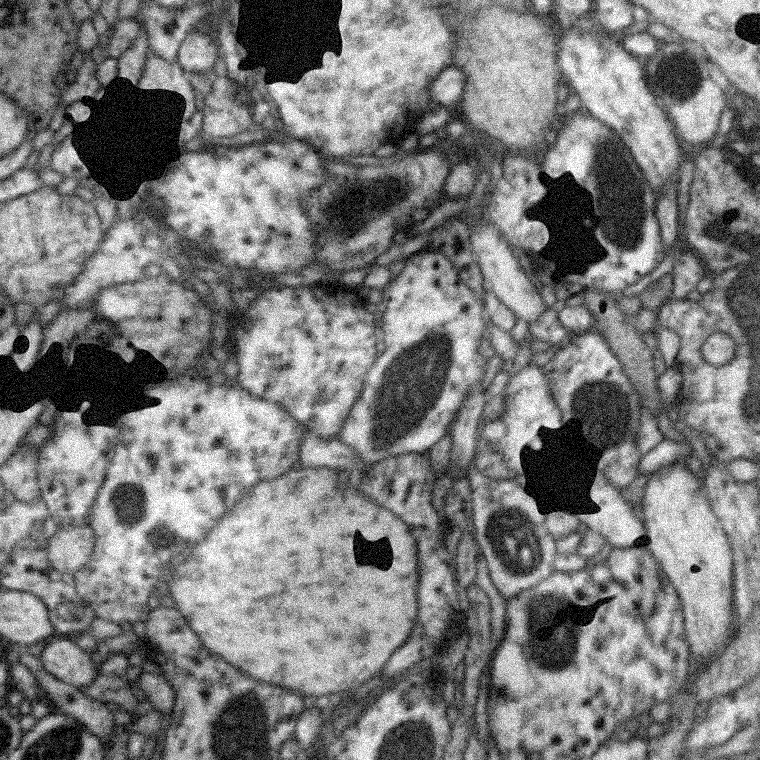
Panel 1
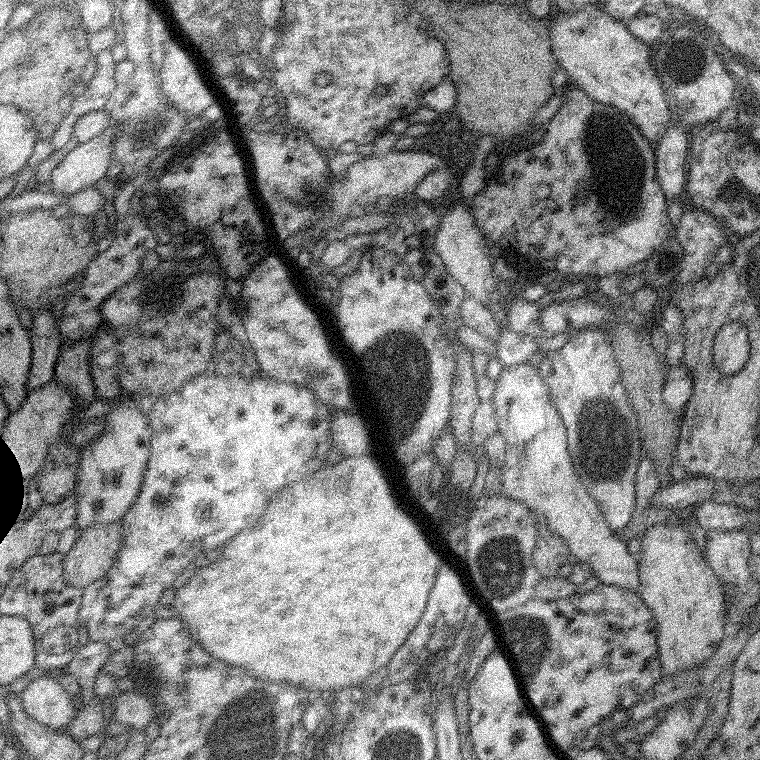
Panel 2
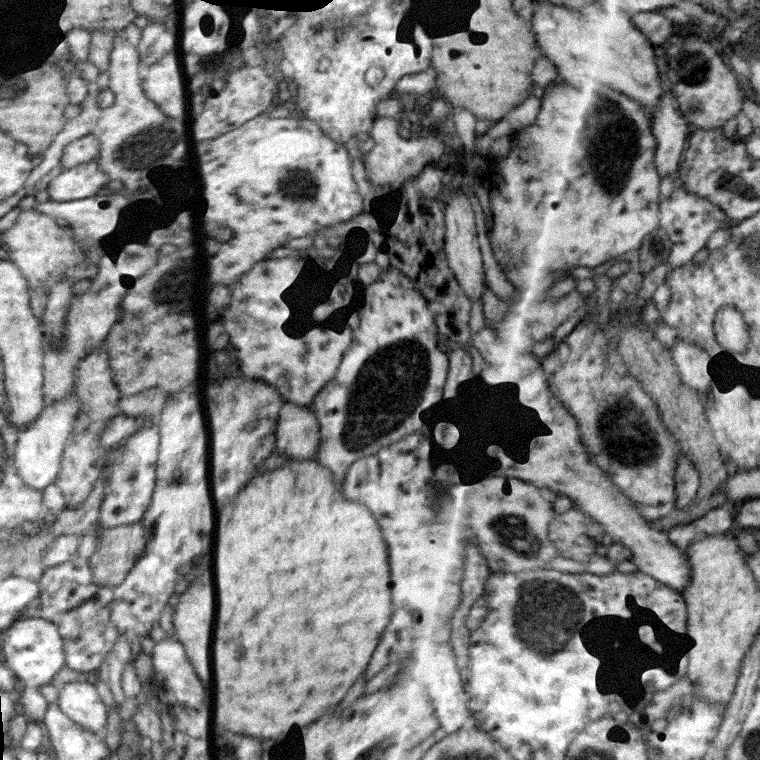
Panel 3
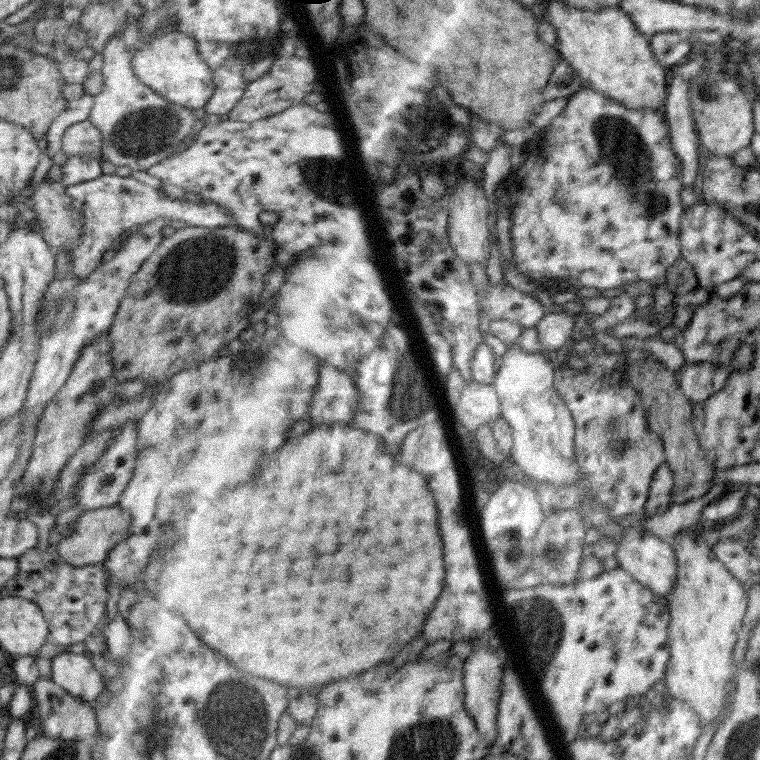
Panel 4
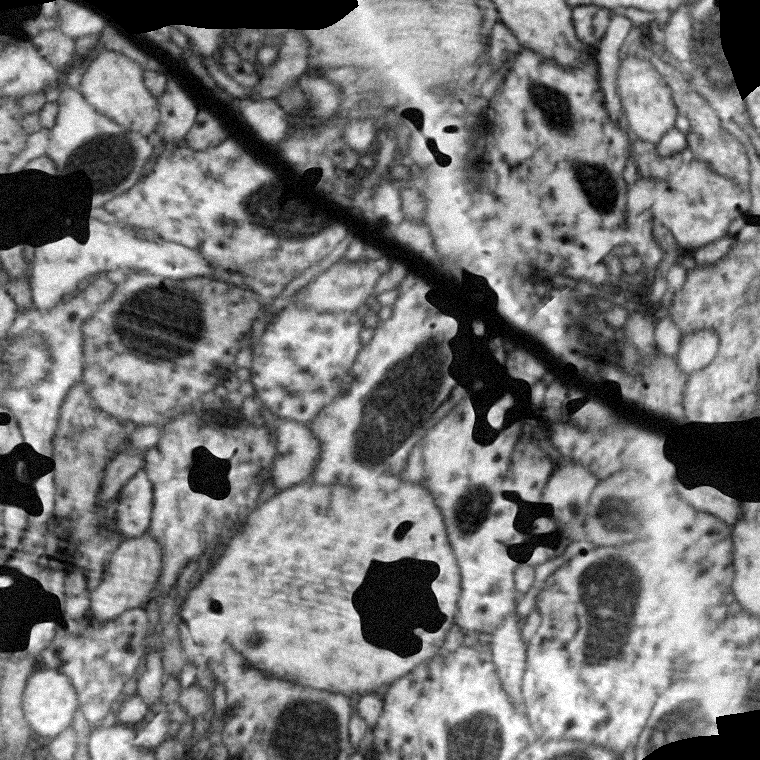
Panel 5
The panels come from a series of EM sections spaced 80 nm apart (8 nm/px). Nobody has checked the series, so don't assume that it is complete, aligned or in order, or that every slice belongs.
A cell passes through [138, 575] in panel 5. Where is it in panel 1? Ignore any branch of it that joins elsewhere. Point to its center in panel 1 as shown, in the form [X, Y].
[69, 549]

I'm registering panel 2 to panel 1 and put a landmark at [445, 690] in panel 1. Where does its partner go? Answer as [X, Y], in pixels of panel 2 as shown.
[429, 700]

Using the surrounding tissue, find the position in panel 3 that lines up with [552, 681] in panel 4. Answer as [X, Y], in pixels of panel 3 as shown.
[576, 655]

